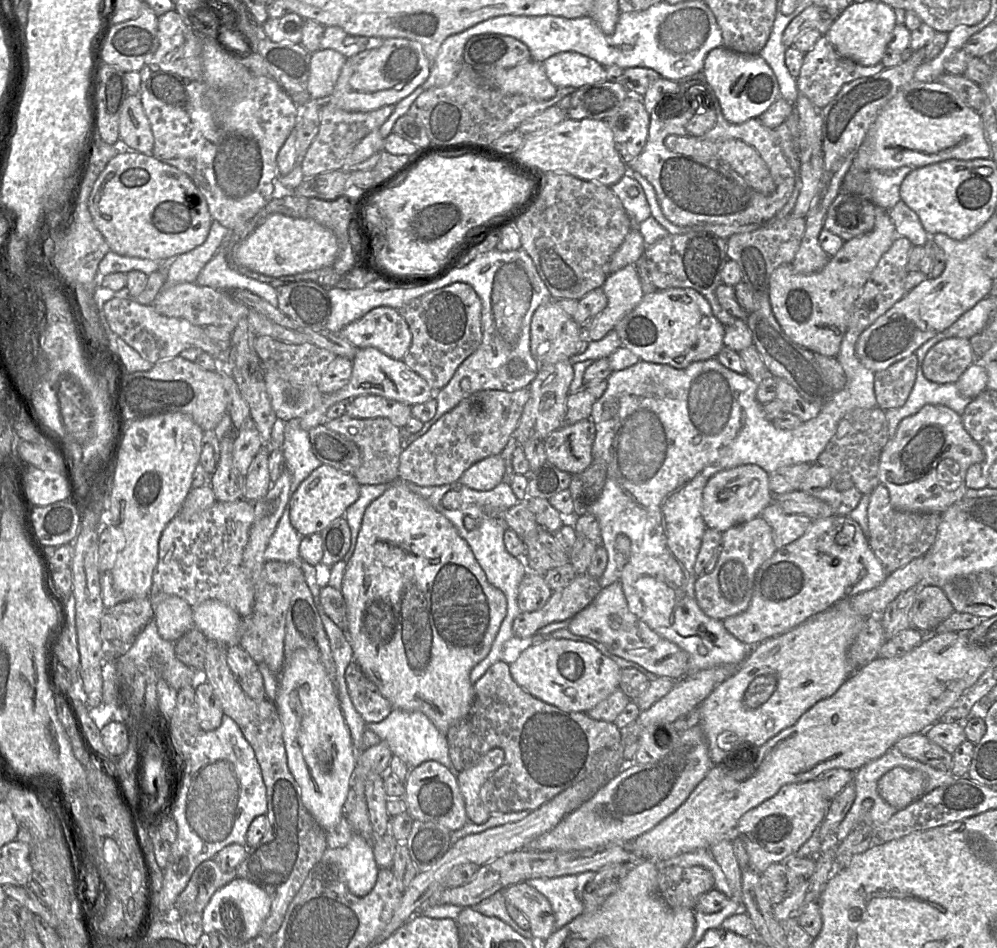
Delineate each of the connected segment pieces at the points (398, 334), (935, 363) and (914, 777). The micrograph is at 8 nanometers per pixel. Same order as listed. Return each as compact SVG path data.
M380 306L345 326L340 335L358 349L373 347L394 360L402 360L412 335L398 310Z
M950 337L939 341L923 361L924 376L935 383L956 383L975 362L969 339Z
M895 767L878 781L879 795L898 810L906 808L925 793L924 774L919 770Z

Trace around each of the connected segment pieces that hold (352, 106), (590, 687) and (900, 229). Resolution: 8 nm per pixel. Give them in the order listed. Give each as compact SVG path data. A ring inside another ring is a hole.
M387 38L378 48L346 58L335 88L327 101L346 111L370 111L396 105L425 82L431 61L421 44L406 38Z
M547 640L530 646L510 666L513 680L533 697L566 712L587 713L619 689L621 668L593 646L571 640Z
M902 200L888 210L898 236L907 238L913 246L924 247L930 241L930 235L923 228L917 214Z

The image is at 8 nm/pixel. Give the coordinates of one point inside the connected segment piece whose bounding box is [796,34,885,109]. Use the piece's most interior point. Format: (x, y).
(824, 71)

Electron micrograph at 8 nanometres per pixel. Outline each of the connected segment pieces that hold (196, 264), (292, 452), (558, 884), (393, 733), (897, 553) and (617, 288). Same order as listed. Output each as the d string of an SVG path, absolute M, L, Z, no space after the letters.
M212 220L205 242L187 253L176 256L161 291L181 283L196 283L199 273L217 253L228 231L231 230Z
M297 418L286 422L282 452L285 468L291 475L291 496L300 483L322 464L312 451L308 432L300 427Z
M587 871L555 878L535 878L526 883L547 898L554 913L555 930L558 930L583 913L583 892L595 874Z
M393 709L384 720L379 723L366 723L365 728L373 731L381 741L384 741L393 756L399 757L410 769L423 762L433 760L448 768L457 777L458 772L449 757L446 735L441 733L423 713Z
M878 484L870 493L868 506L869 545L888 574L921 557L936 540L941 513L906 512L895 509L887 488Z
M627 265L609 274L602 288L607 297L607 306L586 332L588 339L592 341L600 340L614 330L617 323L629 314L644 296L634 265Z

